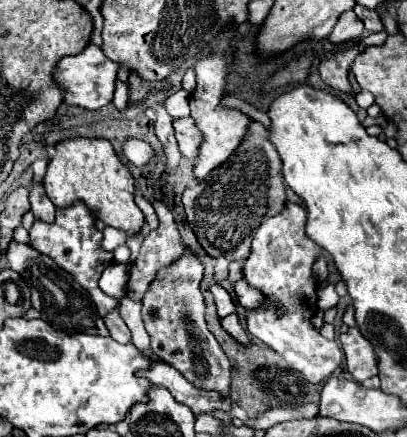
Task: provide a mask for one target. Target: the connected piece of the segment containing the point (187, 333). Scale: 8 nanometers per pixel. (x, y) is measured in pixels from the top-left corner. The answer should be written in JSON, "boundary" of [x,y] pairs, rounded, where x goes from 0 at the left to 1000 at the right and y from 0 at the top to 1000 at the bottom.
{"boundary":[[[455,563],[450,586],[381,627],[381,641],[351,677],[351,737],[371,773],[371,796],[391,819],[430,838],[489,892],[523,892],[558,911],[568,897],[568,833],[509,751],[504,691],[489,659],[494,636],[494,590],[474,568]]]}

